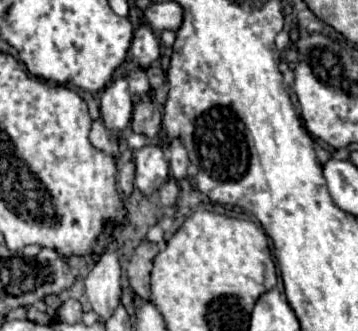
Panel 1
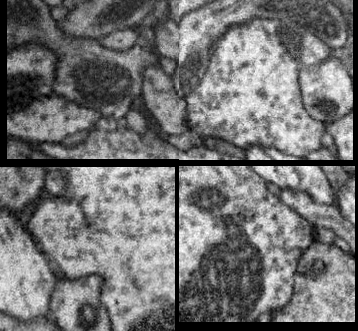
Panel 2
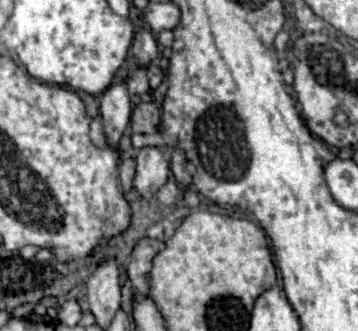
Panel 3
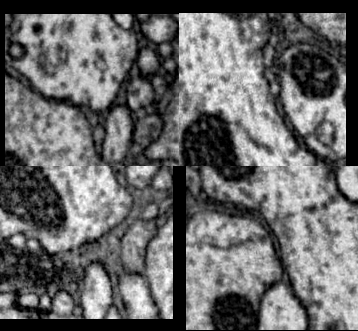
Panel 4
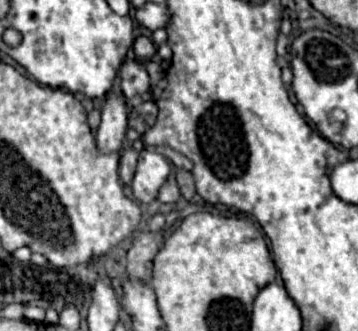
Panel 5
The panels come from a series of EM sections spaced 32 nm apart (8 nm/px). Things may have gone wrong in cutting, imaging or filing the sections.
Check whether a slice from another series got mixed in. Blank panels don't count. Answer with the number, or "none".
2

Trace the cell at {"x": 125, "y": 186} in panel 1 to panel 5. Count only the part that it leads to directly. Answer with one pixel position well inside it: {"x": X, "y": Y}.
{"x": 128, "y": 164}

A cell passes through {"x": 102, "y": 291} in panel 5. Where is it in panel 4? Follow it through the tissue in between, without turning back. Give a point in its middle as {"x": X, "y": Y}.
{"x": 97, "y": 298}

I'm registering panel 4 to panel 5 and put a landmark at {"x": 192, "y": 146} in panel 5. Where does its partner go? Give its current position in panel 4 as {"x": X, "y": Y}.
{"x": 179, "y": 158}

